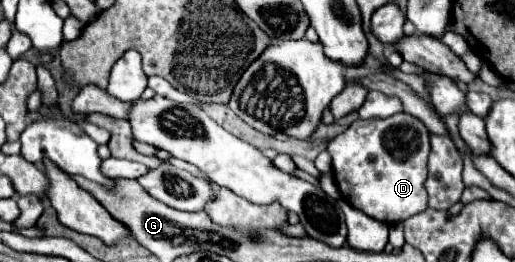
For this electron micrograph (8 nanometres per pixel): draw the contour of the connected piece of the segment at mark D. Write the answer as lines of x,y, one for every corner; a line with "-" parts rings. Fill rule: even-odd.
397,113
387,119
358,119
345,133
341,133
329,143
327,151
333,159
333,173
343,199
349,201
349,205
353,205
355,209
363,211
365,215
383,221
387,225
395,225
427,209
425,179
427,179
427,155
429,155
429,131
417,117

